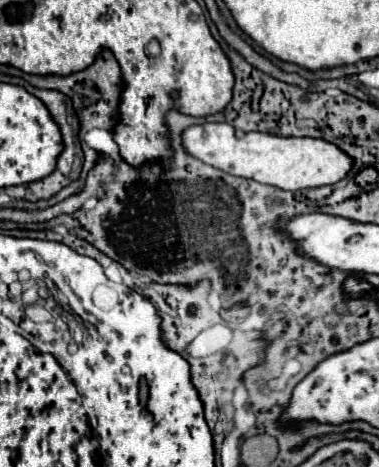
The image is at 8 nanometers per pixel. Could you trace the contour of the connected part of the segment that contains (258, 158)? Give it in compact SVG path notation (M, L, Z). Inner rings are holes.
M229 123L191 125L183 131L181 141L183 141L183 149L191 157L195 157L207 165L213 165L213 167L217 167L225 173L233 173L237 177L275 185L285 191L333 185L337 181L341 181L353 165L349 155L345 155L339 147L335 147L333 143L327 143L323 139L277 137L277 135L269 135L269 133L237 135Z

